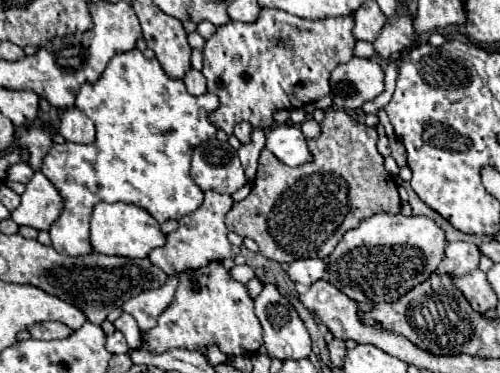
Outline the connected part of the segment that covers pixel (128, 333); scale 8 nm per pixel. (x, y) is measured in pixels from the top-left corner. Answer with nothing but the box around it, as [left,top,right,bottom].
[114,312,142,350]

